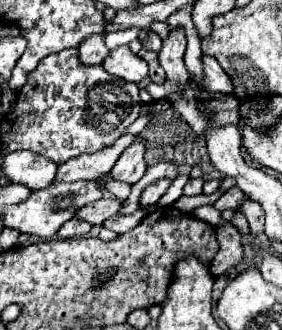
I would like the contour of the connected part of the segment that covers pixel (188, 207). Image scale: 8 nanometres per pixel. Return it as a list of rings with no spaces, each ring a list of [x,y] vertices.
[[[217,190],[211,195],[196,195],[185,196],[182,195],[174,204],[173,207],[179,209],[182,213],[191,213],[194,209],[204,205],[213,205],[225,191]]]

